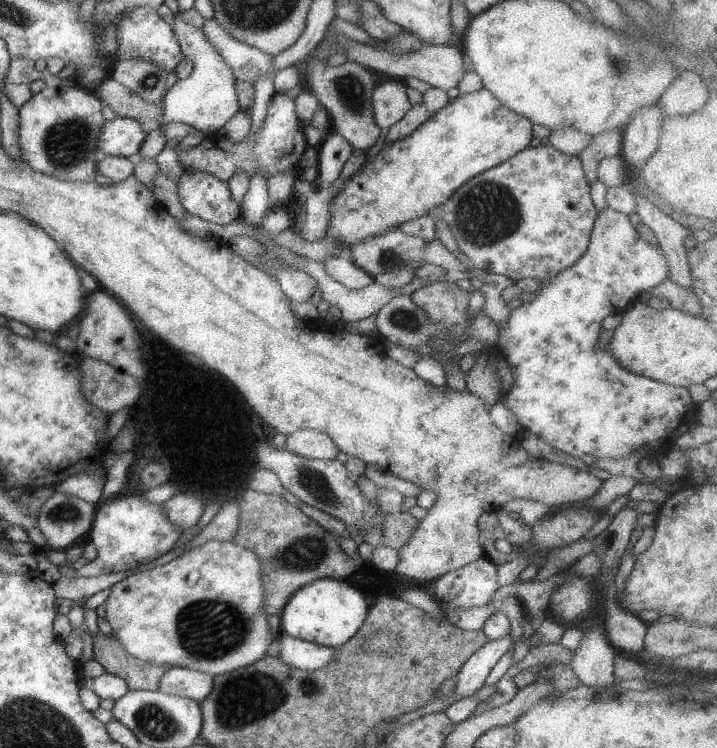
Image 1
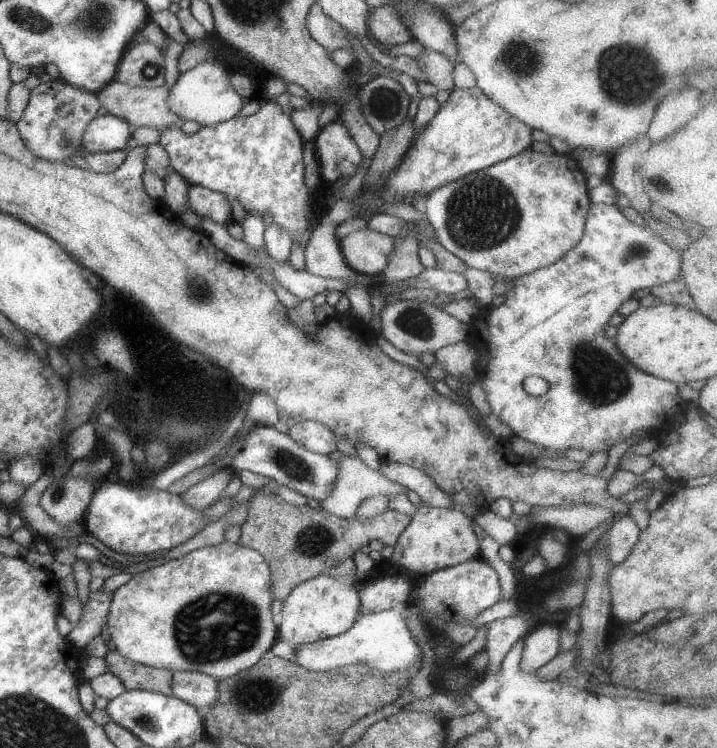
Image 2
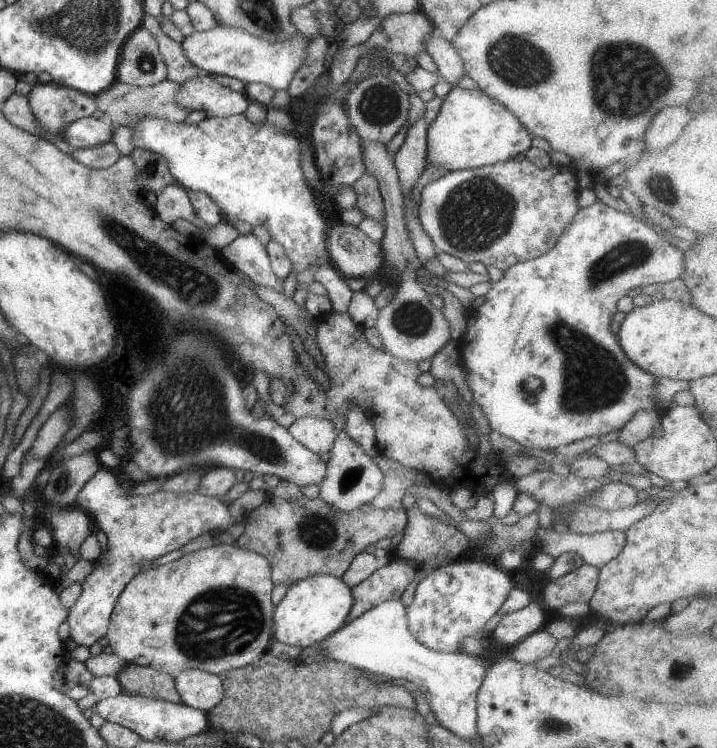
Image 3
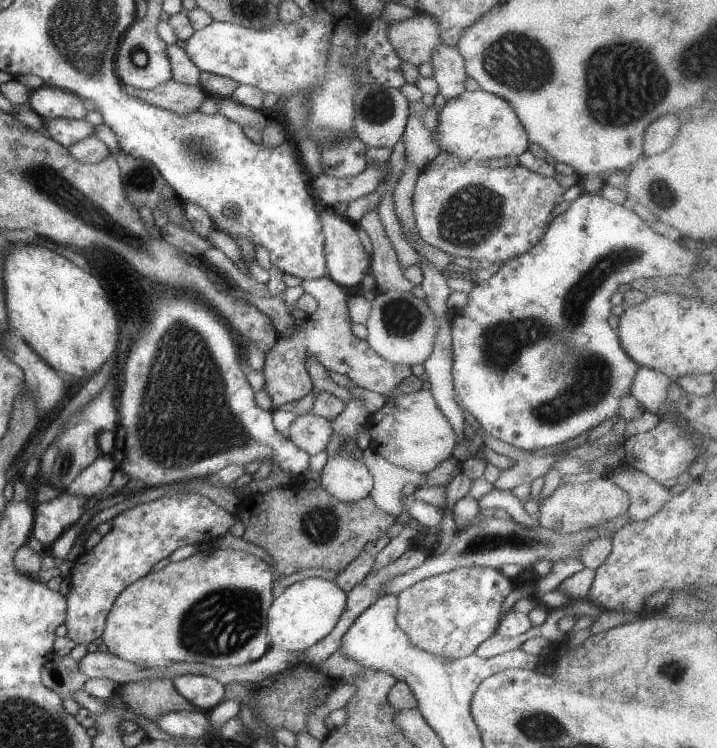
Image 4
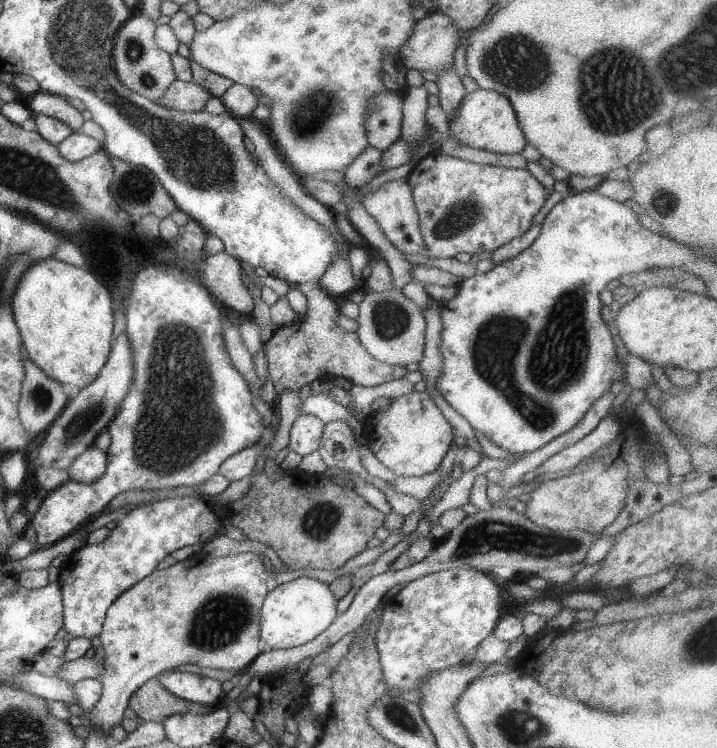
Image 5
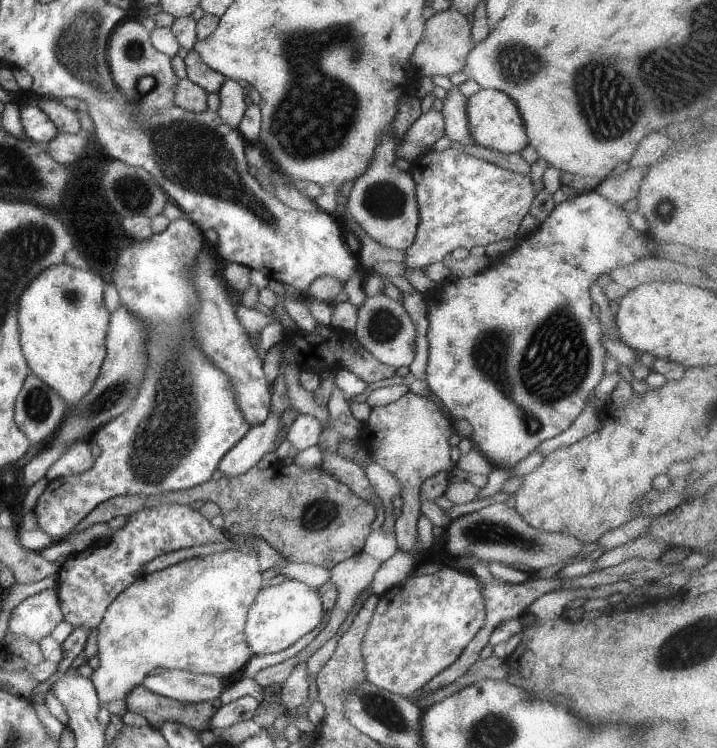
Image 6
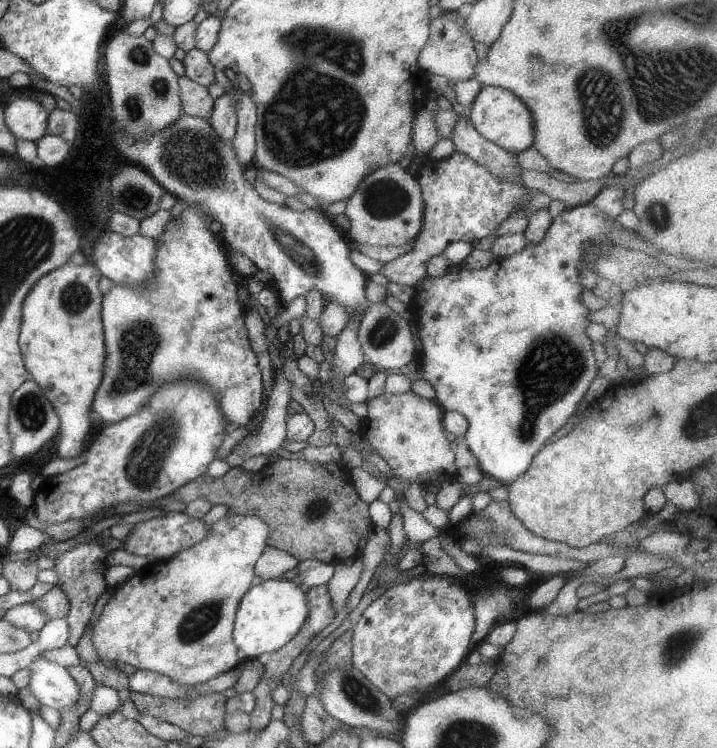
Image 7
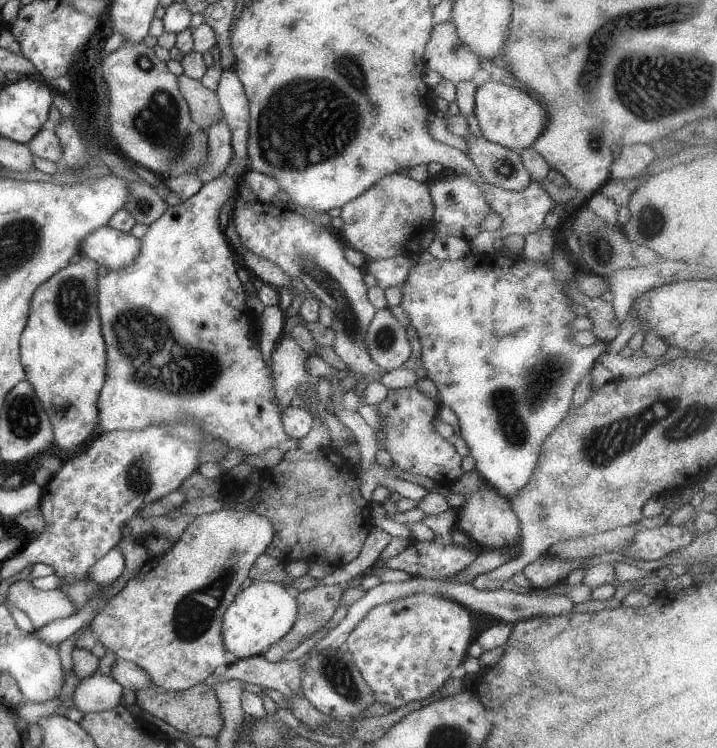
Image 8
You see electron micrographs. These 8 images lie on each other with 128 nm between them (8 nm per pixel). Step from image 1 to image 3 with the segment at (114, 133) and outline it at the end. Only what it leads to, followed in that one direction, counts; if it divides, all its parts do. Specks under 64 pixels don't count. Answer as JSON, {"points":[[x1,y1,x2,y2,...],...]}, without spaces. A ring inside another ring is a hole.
{"points":[[82,117,70,123,60,134,76,149,100,146,113,140,114,126,107,119]]}

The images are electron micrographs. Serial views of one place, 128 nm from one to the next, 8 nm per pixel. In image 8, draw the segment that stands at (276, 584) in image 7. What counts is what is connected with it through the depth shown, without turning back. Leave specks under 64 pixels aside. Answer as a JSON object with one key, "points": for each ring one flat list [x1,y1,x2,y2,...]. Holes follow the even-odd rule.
{"points":[[254,581,248,588,244,588,242,592,239,591,234,596,232,604,226,608,226,612,222,616,222,624,220,624,220,628,222,628,222,642,224,642,226,652,236,655,238,660,263,655,296,622,296,616,298,615,298,602,296,602,296,598,298,594,299,592,293,587,285,587,281,583,271,581]]}

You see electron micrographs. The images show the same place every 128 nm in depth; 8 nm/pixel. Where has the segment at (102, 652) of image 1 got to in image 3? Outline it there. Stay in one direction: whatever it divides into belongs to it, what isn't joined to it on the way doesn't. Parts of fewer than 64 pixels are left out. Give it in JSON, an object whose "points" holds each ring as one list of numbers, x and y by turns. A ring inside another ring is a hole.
{"points":[[127,663,115,677,120,683,122,693,182,703,181,696,175,687,175,676,170,673]]}

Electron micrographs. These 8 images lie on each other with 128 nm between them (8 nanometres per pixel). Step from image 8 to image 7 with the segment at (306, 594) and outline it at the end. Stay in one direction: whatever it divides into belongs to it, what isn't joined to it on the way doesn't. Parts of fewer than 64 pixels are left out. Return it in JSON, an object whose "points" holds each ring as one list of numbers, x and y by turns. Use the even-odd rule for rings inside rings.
{"points":[[323,584,309,590,306,590,308,599,308,618,304,621,304,624,300,627,300,632,288,642,284,644,282,648,278,648,275,652,270,653,270,660,266,665,266,670,260,680,260,683,254,688,253,694,256,698,256,704,254,710,248,714,250,716,250,732,262,732,268,725,268,722,272,719,271,710,274,708,274,700,272,698,272,692,280,685,282,680,282,674,288,674,289,668,292,666,294,659,311,643,314,637,326,628,328,624,334,620,337,614,332,597,329,593,327,584]]}

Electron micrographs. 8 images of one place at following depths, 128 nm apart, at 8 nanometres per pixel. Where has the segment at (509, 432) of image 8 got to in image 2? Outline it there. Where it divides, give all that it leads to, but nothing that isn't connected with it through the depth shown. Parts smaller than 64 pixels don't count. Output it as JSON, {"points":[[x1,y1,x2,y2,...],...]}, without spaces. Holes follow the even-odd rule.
{"points":[[591,204,586,215,582,238,573,249,568,251,560,260,555,261,546,268,542,267,527,275,519,276,514,280,510,290,504,294,506,295,506,301,502,305,489,307,484,312,481,312,478,318,473,320,469,328,468,341,479,352,477,367,480,382,487,392,487,401,492,407,492,413,511,428,513,436,520,436,520,438,524,438,528,442,533,442,538,447,547,451,558,450,564,452,569,448,584,448,584,450,588,450,591,453,597,453,598,451,608,452,614,444,635,436,637,433,643,435,649,431,648,434,650,434,652,430,661,430,664,432,662,429,669,428,671,424,674,424,674,417,686,414,691,404,680,397,679,386,676,383,665,381,664,379,642,372,622,354,622,351,616,346,615,339,611,339,605,335,605,328,608,326,610,317,618,310,623,302,631,298,636,290,657,287,658,285,680,278,681,253,682,251,680,250,672,249,659,234,650,230,643,222,638,219,634,222,626,219,626,216,622,213,621,205],[530,375,538,375,540,378,548,381,549,389,546,391,546,394,535,397,530,396,524,390,524,379]]}

